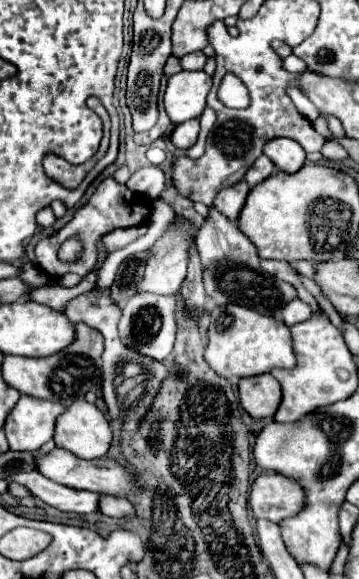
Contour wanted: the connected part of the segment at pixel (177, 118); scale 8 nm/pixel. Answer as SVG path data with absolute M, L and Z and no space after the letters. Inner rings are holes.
M179 71L165 89L165 111L171 123L197 119L205 109L205 99L211 89L211 77L205 71Z

